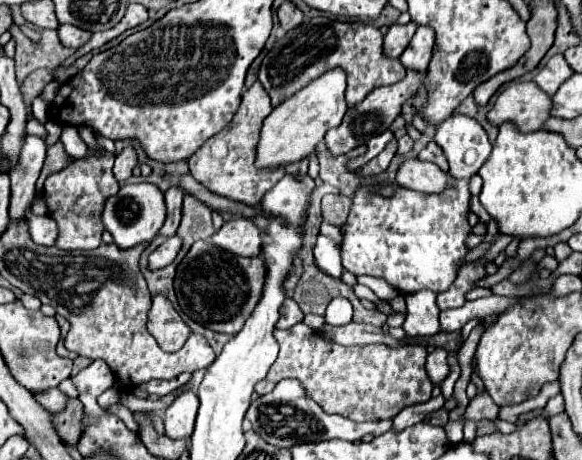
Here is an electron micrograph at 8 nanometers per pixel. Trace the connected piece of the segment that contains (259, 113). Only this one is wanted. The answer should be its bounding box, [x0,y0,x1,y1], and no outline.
[189,81,285,205]

